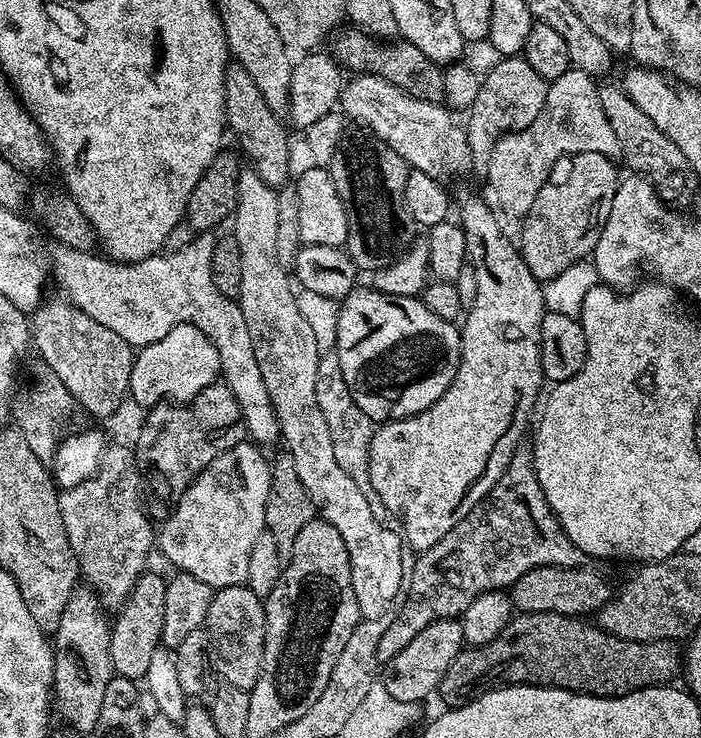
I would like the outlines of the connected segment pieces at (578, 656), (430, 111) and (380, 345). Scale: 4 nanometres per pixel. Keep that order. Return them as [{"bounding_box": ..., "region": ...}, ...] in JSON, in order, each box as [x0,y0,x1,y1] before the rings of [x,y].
[{"bounding_box":[438,612,682,708],"region":[[[525,612],[513,615],[512,621],[489,644],[466,646],[450,662],[438,689],[438,697],[448,708],[461,708],[494,688],[514,684],[529,684],[532,688],[561,688],[579,692],[582,696],[625,696],[641,688],[668,686],[682,672],[682,652],[675,643],[667,640],[623,640],[602,631],[595,623],[584,618],[563,616],[553,612]]]},{"bounding_box":[339,74,473,181],"region":[[[356,74],[353,77],[340,93],[339,107],[343,115],[349,121],[365,124],[368,127],[365,129],[377,140],[386,141],[407,162],[409,169],[443,181],[444,176],[456,176],[473,167],[467,131],[456,125],[452,117],[455,115],[443,103],[419,101],[377,76]]]},{"bounding_box":[334,286,460,422],"region":[[[357,286],[353,288],[349,296],[345,296],[339,305],[337,314],[337,340],[334,347],[338,362],[342,366],[342,378],[346,378],[346,386],[350,390],[350,394],[354,398],[354,402],[358,402],[362,414],[366,414],[374,422],[387,422],[389,420],[401,420],[407,416],[418,414],[422,410],[426,410],[434,402],[438,402],[438,398],[442,398],[442,394],[446,394],[446,390],[450,386],[450,382],[454,382],[454,374],[460,365],[460,328],[453,321],[438,318],[438,314],[434,314],[434,310],[427,308],[423,299],[415,296],[395,296],[394,294],[386,294],[379,292],[377,288],[371,286]]]}]

